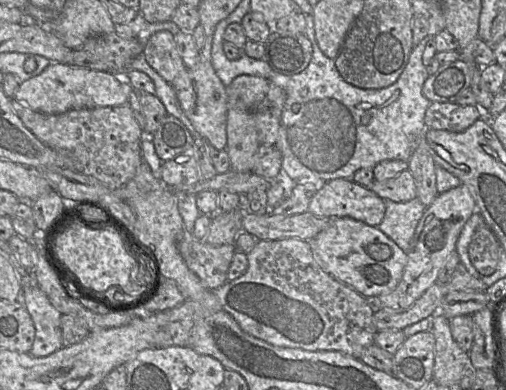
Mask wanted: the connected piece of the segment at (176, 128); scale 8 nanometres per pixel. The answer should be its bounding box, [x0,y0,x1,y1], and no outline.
[151,115,195,161]

